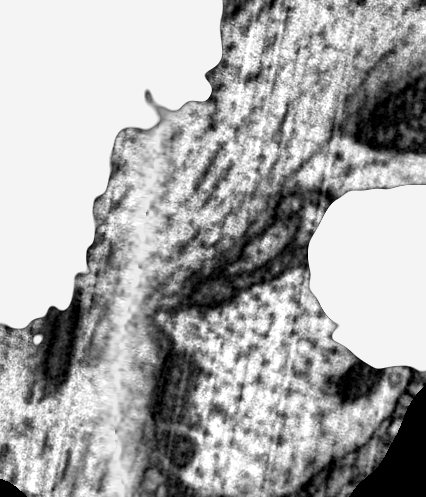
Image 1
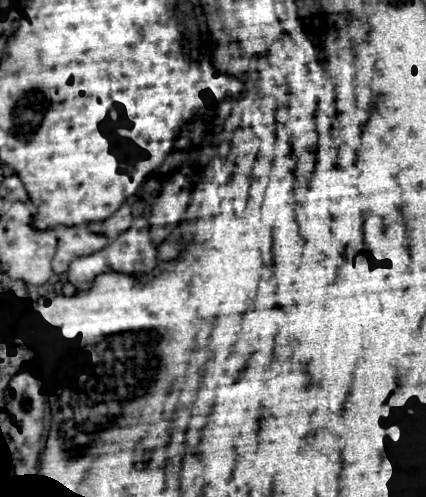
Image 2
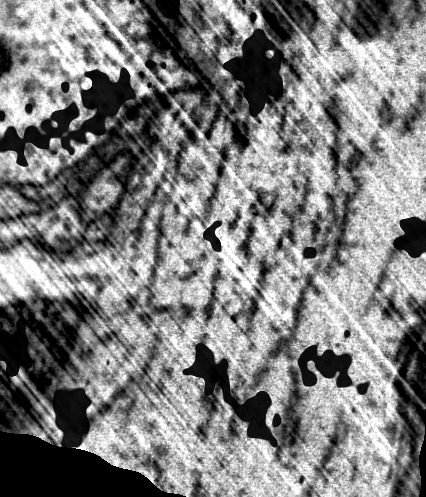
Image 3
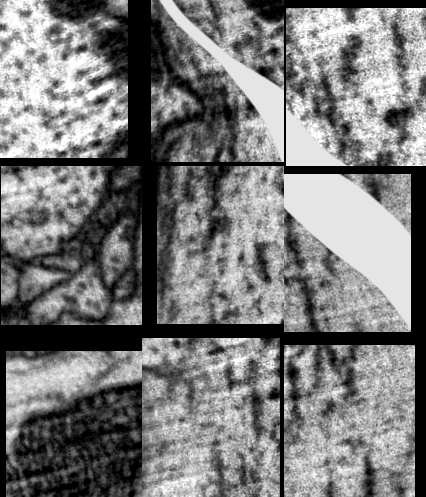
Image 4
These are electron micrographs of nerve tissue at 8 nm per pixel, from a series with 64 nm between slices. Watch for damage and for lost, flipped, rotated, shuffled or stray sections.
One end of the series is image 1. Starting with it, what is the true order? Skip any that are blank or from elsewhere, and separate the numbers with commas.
1, 2, 3, 4

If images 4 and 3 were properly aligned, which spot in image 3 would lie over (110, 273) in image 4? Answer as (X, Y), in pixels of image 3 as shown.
(90, 214)

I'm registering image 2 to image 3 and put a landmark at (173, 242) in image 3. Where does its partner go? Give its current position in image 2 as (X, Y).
(247, 248)

